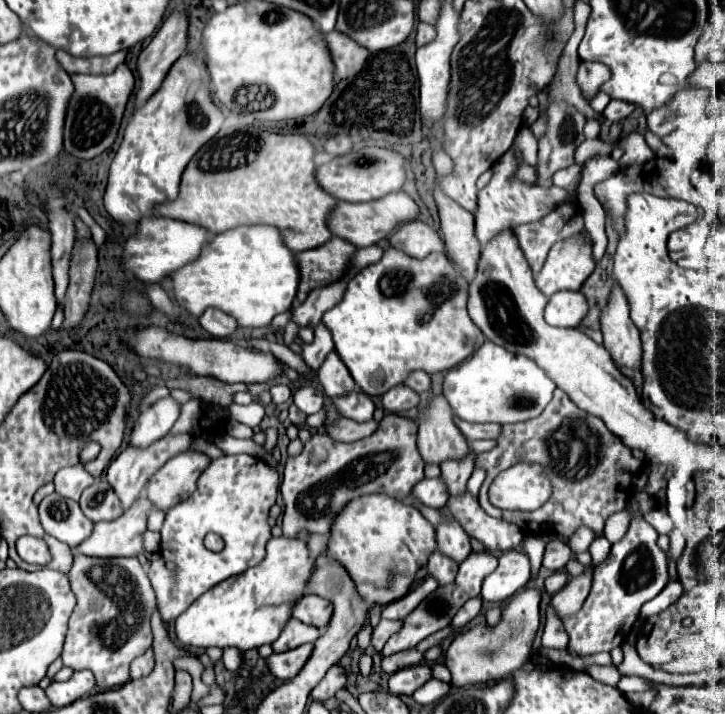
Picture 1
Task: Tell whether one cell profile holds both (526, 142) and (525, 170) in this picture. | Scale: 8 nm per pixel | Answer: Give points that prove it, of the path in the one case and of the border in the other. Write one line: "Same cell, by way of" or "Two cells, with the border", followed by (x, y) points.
Two cells, with the border (513, 146), (516, 146), (521, 151), (523, 160), (527, 164), (530, 164), (531, 166), (535, 167)

